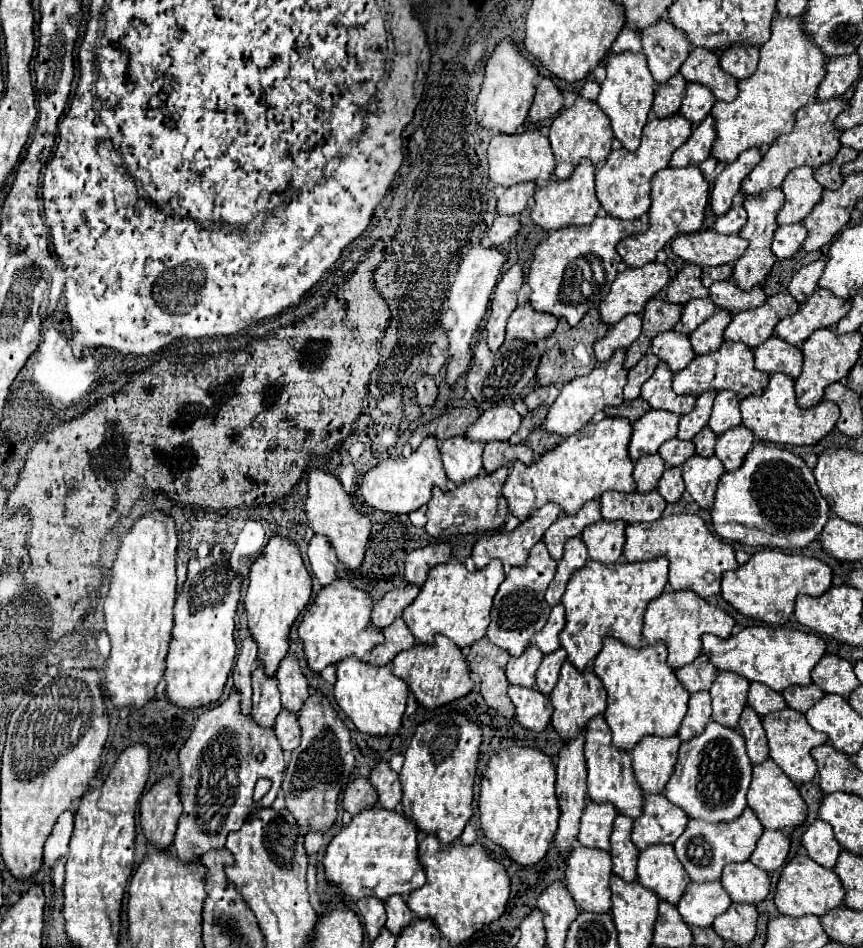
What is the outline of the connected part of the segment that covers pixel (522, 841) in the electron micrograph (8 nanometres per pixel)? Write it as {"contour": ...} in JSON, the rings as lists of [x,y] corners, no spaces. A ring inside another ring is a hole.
{"contour":[[[508,747],[494,753],[480,781],[478,811],[482,833],[520,867],[536,865],[552,845],[560,817],[554,781],[552,759],[530,747]]]}

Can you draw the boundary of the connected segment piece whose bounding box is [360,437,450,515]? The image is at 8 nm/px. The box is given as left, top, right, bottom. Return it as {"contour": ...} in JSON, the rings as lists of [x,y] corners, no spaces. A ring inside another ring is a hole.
{"contour":[[[434,437],[424,439],[424,443],[408,457],[396,457],[396,459],[386,459],[374,469],[370,469],[362,477],[360,485],[360,495],[366,501],[368,507],[384,511],[384,513],[394,513],[394,515],[404,515],[414,509],[420,509],[430,501],[432,487],[440,487],[442,491],[450,491],[450,481],[444,473],[442,461],[440,461],[440,451],[438,443]]]}

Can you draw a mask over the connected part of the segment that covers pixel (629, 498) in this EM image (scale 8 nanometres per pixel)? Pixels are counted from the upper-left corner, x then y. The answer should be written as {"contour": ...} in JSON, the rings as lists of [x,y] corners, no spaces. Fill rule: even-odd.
{"contour":[[[654,489],[648,493],[618,493],[608,491],[600,497],[600,513],[602,519],[624,521],[624,523],[640,523],[640,521],[656,521],[662,517],[666,507],[664,497]]]}

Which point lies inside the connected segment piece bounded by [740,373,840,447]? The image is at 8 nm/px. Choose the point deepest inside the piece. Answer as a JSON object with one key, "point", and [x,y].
{"point":[773,417]}

